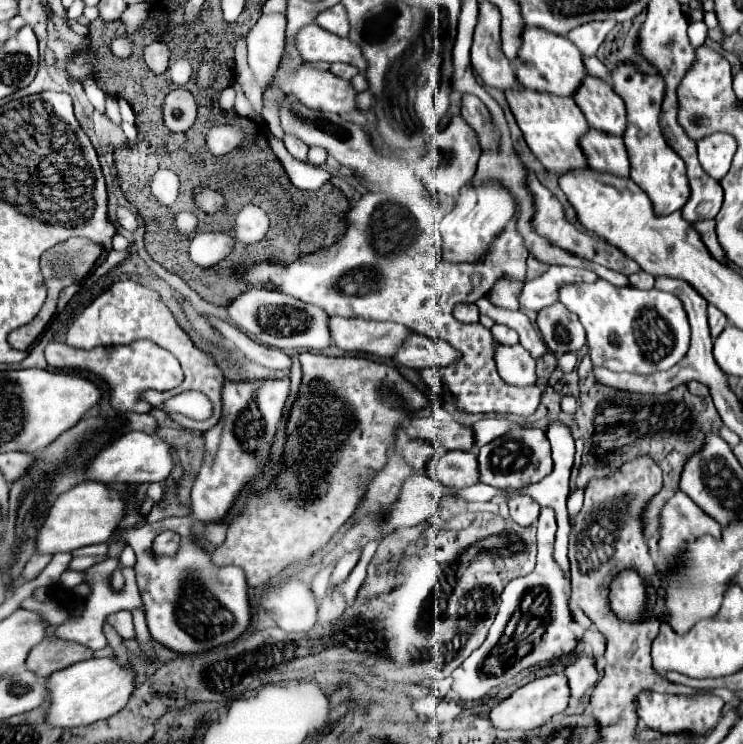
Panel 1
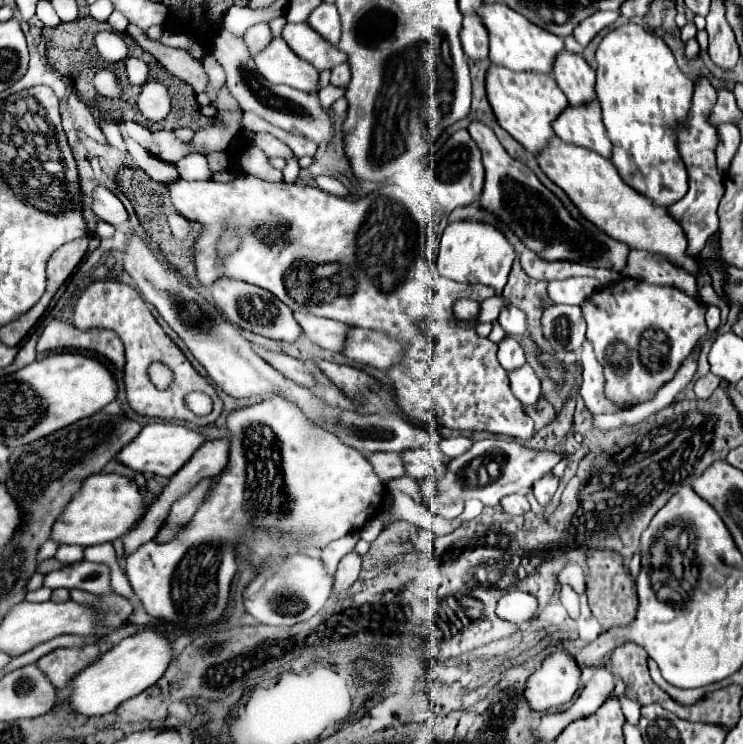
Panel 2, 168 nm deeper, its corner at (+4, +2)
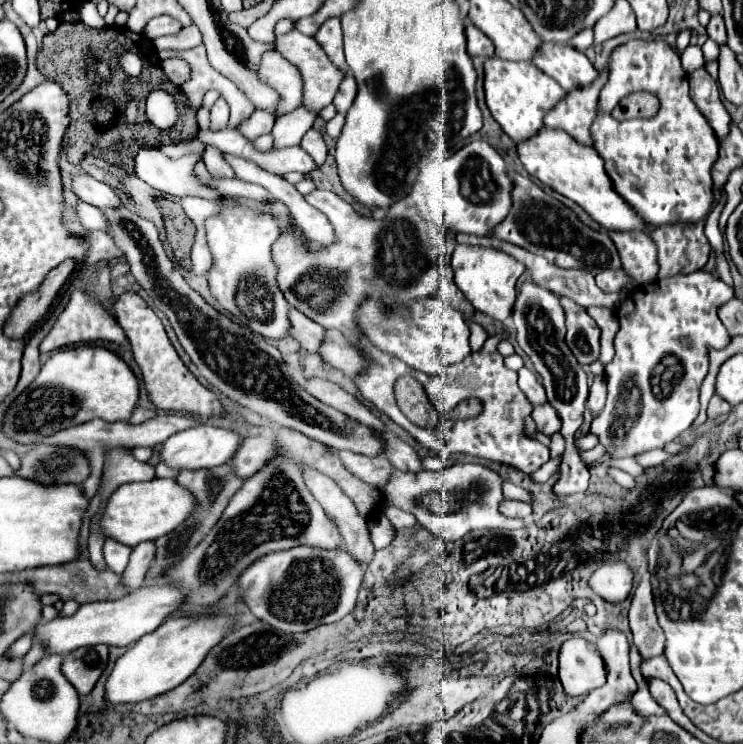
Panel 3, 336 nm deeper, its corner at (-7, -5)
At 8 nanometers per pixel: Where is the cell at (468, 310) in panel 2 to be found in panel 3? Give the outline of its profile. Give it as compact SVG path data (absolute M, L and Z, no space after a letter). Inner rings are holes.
M470 316L470 332L472 332L472 336L470 336L471 351L477 352L488 338L488 332L478 322L474 322L472 316Z

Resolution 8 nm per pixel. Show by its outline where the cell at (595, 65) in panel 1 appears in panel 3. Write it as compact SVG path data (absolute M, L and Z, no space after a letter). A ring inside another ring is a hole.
M587 28L584 32L580 32L580 34L576 34L570 40L570 44L576 48L576 50L580 50L580 52L584 52L588 46L593 44L593 29Z

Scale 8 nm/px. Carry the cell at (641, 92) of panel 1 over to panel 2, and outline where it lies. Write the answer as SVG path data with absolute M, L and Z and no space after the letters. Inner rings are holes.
M629 21L609 31L597 53L597 99L603 107L603 125L613 145L611 163L621 179L655 205L671 207L685 197L689 175L677 149L675 127L691 111L693 79L681 73L667 43Z

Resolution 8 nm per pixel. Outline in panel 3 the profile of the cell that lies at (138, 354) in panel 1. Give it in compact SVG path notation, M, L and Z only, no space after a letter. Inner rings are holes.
M74 290L72 298L68 302L68 306L64 308L64 312L60 314L58 322L54 324L54 328L50 330L50 334L44 338L44 342L40 344L40 352L48 354L52 350L58 350L62 346L70 346L70 344L78 344L78 342L114 342L114 344L126 344L126 334L124 330L116 324L116 320L108 314L108 310L88 292L82 290Z

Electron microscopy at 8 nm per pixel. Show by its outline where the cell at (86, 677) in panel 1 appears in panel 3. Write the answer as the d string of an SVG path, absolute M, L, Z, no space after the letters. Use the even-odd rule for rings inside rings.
M202 616L202 618L168 618L150 636L140 638L132 648L128 648L106 680L106 702L128 704L142 702L164 692L170 692L182 684L206 658L206 654L228 634L234 618L230 616Z

